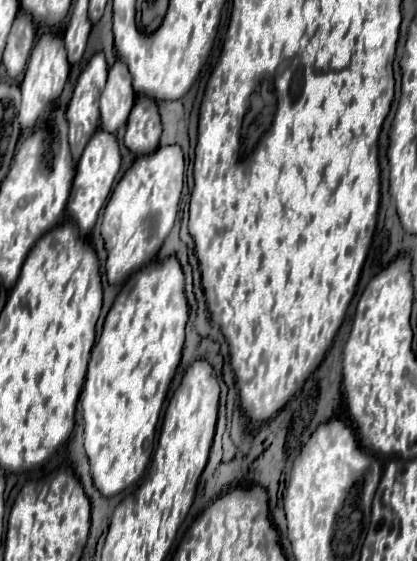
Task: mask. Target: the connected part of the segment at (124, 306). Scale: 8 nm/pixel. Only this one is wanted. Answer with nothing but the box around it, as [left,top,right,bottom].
[82,255,188,497]

